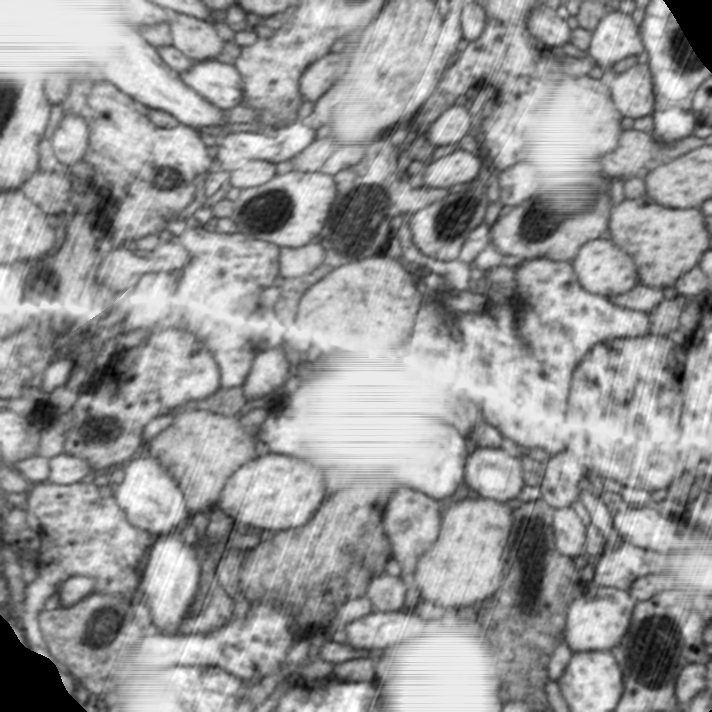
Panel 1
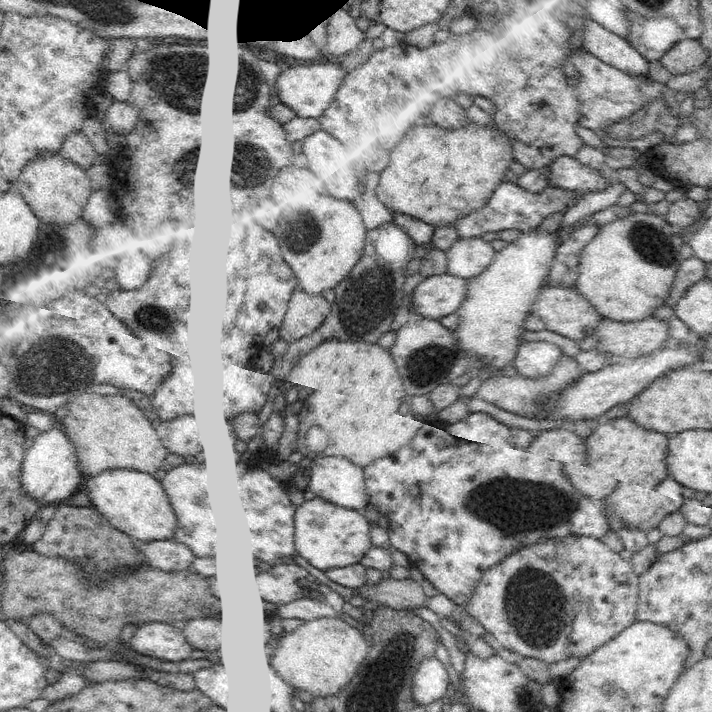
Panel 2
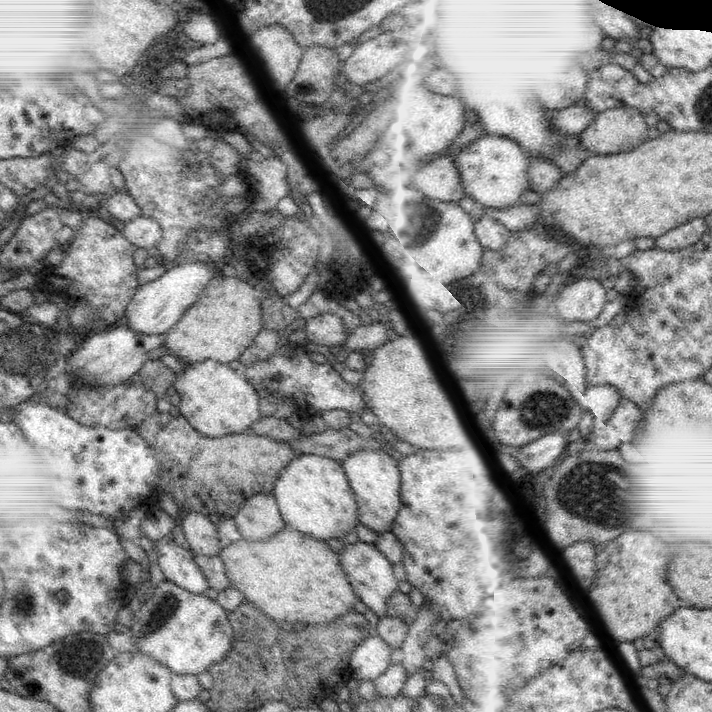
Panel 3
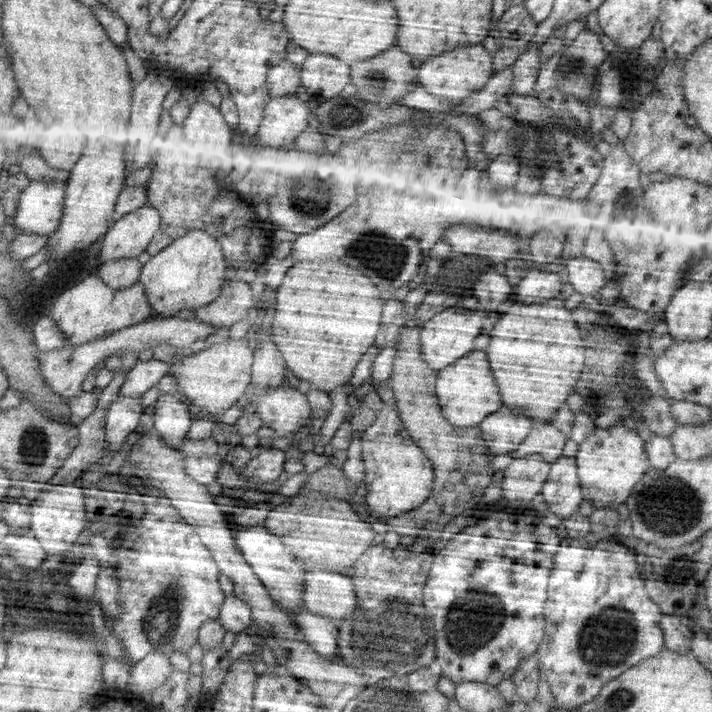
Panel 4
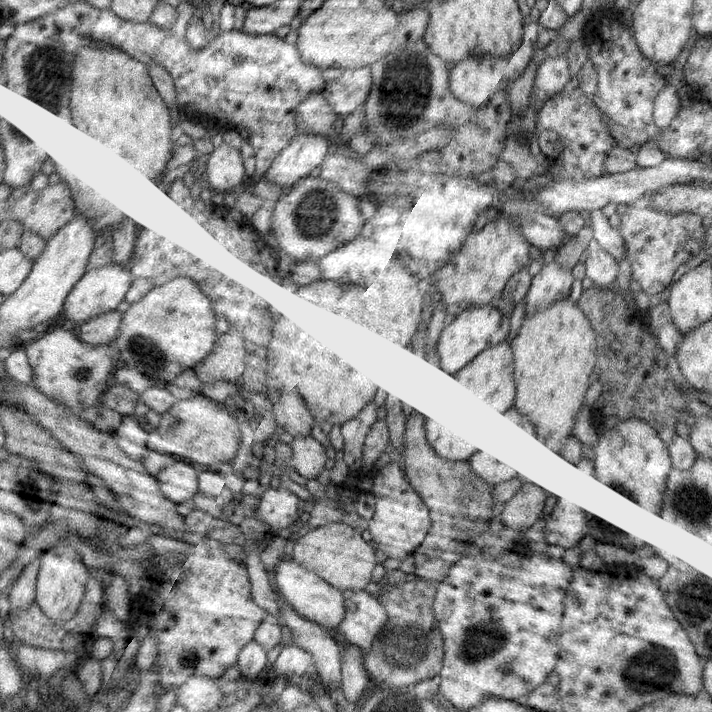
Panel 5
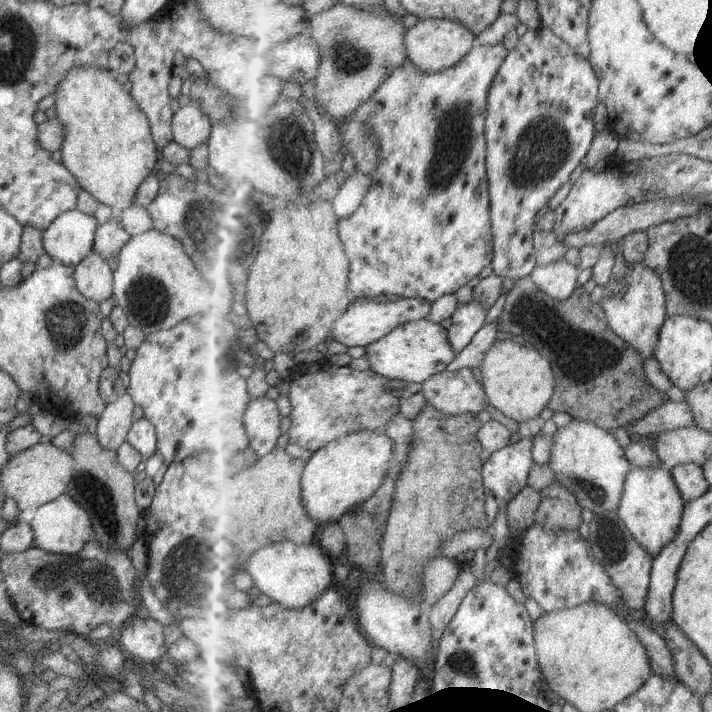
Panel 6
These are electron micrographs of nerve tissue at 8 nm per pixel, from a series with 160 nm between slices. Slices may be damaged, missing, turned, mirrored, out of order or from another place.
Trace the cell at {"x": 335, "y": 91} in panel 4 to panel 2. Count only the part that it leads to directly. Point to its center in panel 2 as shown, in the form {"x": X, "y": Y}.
{"x": 568, "y": 314}

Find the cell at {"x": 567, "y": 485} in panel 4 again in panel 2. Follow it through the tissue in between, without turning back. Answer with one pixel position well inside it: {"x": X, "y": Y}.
{"x": 158, "y": 640}

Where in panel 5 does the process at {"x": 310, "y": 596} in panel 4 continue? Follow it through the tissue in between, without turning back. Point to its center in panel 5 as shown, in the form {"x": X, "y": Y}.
{"x": 365, "y": 615}

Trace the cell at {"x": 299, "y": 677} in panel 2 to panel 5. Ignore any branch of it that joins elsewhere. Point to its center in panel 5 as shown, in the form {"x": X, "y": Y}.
{"x": 554, "y": 354}

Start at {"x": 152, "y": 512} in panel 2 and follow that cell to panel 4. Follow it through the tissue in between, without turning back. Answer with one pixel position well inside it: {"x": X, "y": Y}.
{"x": 398, "y": 475}

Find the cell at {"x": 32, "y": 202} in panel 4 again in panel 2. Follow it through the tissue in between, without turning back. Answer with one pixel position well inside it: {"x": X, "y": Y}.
{"x": 310, "y": 92}

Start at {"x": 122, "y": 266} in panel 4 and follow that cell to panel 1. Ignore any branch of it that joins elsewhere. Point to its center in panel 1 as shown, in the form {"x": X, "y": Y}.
{"x": 250, "y": 174}

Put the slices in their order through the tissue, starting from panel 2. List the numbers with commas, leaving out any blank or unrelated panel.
2, 6, 1, 3, 5, 4

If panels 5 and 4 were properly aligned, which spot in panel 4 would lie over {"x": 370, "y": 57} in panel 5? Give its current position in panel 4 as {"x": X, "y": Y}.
{"x": 341, "y": 49}

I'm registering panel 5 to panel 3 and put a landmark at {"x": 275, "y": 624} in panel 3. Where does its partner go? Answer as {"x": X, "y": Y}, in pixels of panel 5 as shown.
{"x": 604, "y": 387}

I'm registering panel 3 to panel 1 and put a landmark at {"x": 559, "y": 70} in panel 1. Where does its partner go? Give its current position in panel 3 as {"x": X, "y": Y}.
{"x": 706, "y": 351}

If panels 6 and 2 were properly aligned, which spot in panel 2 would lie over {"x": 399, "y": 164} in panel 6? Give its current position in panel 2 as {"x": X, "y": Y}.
{"x": 491, "y": 454}

